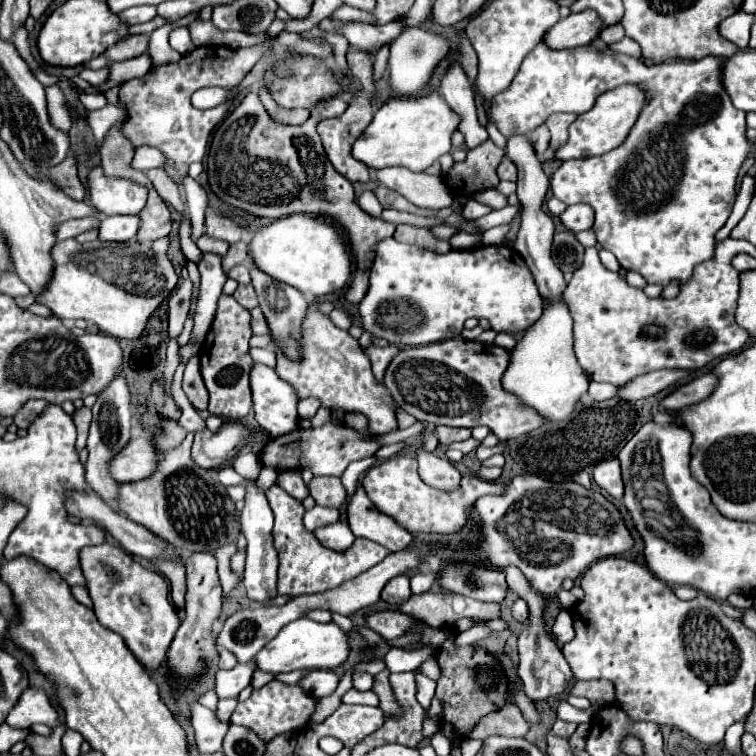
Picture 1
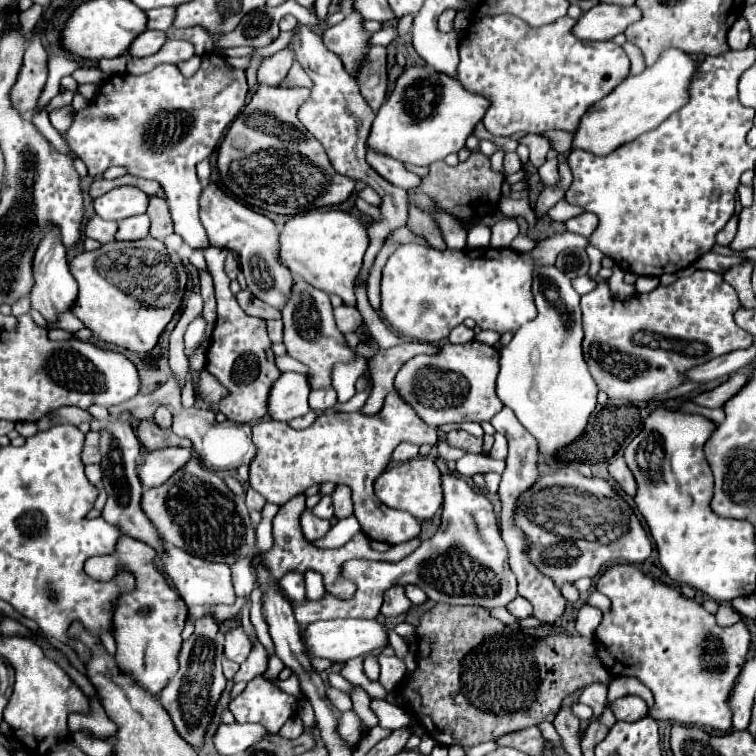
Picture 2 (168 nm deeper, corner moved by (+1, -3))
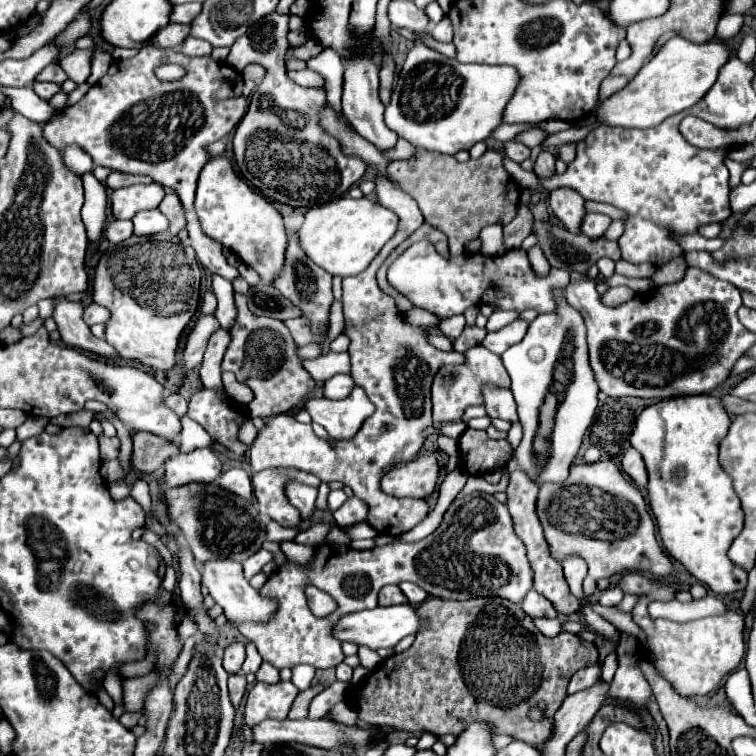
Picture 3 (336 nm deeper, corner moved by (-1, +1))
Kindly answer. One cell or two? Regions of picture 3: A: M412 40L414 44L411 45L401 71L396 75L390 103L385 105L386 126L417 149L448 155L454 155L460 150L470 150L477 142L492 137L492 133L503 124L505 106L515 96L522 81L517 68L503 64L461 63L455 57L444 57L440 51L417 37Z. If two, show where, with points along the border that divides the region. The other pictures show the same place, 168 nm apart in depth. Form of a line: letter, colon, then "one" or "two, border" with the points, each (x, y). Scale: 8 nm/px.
A: one

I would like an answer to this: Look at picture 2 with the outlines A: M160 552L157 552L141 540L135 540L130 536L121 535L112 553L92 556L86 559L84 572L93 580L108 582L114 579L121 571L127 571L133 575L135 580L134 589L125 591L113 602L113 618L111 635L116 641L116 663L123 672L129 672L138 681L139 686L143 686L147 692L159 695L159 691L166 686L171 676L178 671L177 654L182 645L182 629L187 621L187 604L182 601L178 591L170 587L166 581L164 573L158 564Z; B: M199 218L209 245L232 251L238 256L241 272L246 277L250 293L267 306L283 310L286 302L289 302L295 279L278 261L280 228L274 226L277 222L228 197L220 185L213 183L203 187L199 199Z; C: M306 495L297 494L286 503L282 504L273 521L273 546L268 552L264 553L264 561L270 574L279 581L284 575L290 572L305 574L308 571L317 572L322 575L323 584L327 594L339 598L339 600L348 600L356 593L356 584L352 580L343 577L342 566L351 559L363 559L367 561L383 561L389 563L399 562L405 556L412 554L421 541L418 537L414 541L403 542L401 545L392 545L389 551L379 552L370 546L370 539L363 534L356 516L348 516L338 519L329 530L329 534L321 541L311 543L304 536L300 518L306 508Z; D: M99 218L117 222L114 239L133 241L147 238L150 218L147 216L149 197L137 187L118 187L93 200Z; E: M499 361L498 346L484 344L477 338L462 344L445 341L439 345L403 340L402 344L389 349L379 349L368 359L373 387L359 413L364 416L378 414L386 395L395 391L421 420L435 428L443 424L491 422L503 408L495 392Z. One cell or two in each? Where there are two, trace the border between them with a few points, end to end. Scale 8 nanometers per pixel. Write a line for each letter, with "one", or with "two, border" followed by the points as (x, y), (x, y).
A: one
B: one
C: two, border (360, 531), (357, 531), (338, 547), (325, 548), (313, 543)
D: two, border (144, 213), (130, 215), (117, 222)
E: two, border (439, 345), (434, 353), (419, 353), (408, 359), (395, 374), (392, 382), (393, 390)

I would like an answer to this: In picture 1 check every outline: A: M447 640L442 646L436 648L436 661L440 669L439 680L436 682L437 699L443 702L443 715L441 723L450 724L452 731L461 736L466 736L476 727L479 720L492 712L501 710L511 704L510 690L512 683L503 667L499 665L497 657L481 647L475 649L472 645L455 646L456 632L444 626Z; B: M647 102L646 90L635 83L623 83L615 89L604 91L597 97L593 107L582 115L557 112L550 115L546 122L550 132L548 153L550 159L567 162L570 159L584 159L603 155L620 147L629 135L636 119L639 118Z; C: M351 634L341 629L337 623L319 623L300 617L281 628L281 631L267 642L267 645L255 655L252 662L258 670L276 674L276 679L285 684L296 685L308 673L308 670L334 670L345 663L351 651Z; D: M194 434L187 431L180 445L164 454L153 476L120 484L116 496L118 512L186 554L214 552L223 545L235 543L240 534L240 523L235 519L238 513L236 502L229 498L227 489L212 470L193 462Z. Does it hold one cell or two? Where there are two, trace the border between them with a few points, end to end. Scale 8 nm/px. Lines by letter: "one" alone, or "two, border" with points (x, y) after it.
A: one
B: two, border (578, 116), (568, 126), (567, 138), (564, 143), (550, 154)
C: two, border (307, 670), (296, 669), (276, 674)
D: one

